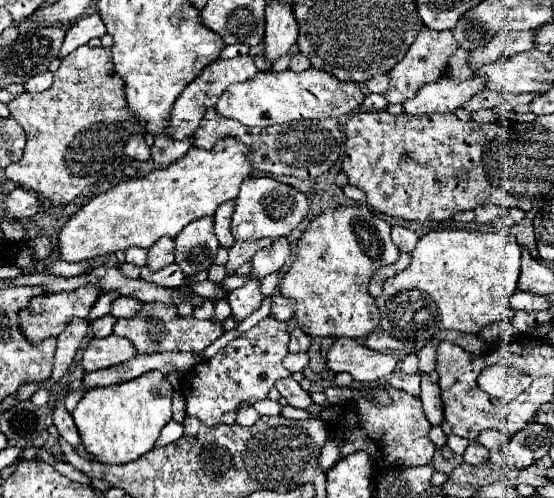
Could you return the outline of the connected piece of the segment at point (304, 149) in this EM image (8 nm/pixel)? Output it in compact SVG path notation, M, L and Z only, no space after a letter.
M214 106L208 108L200 128L194 132L194 146L210 150L216 142L226 138L234 138L248 148L248 160L256 170L268 174L292 174L298 178L320 176L322 172L336 166L344 152L344 130L338 120L296 120L282 126L248 128L236 120L220 116Z

